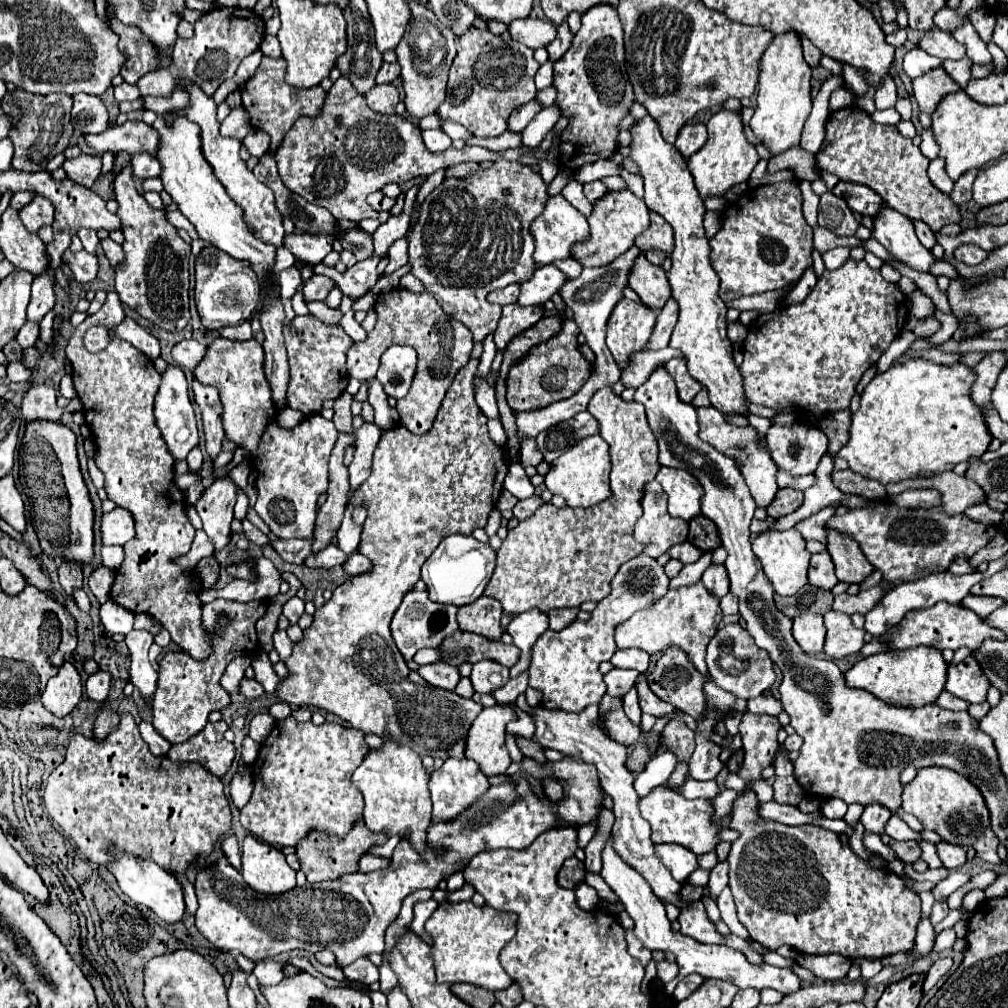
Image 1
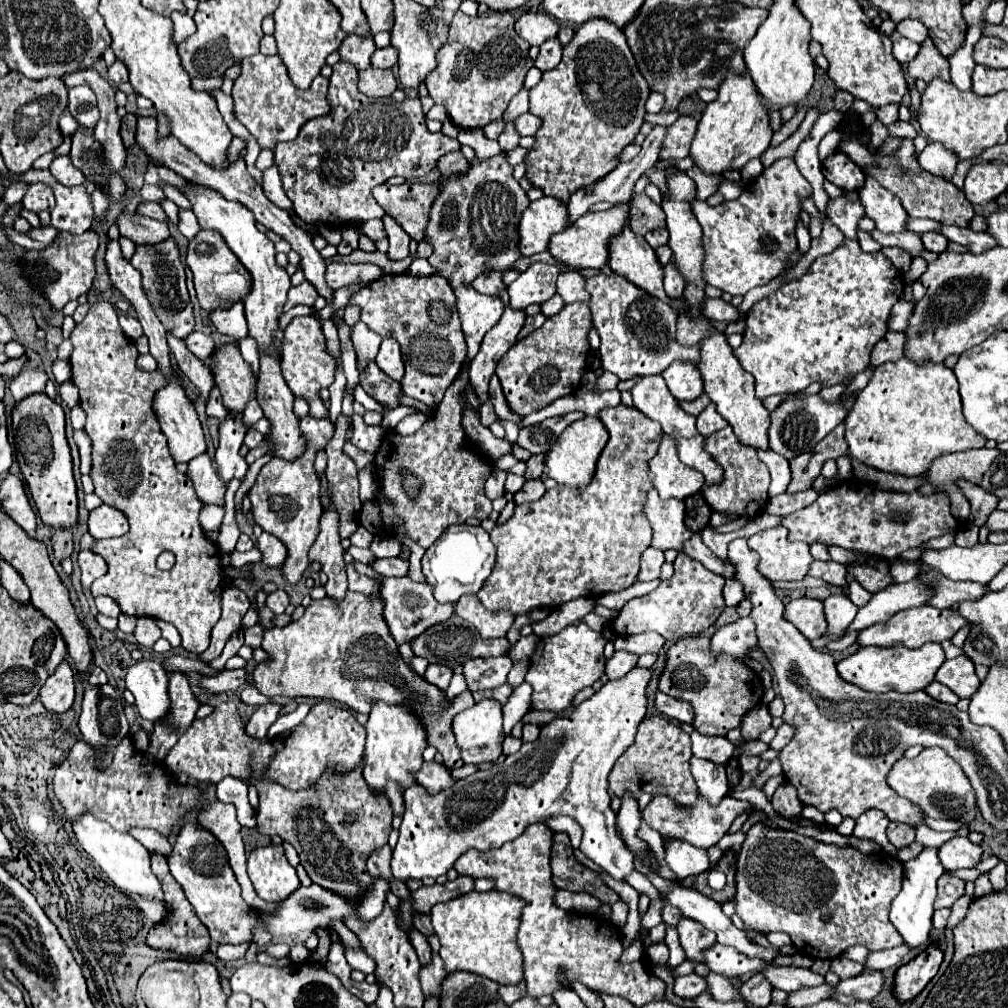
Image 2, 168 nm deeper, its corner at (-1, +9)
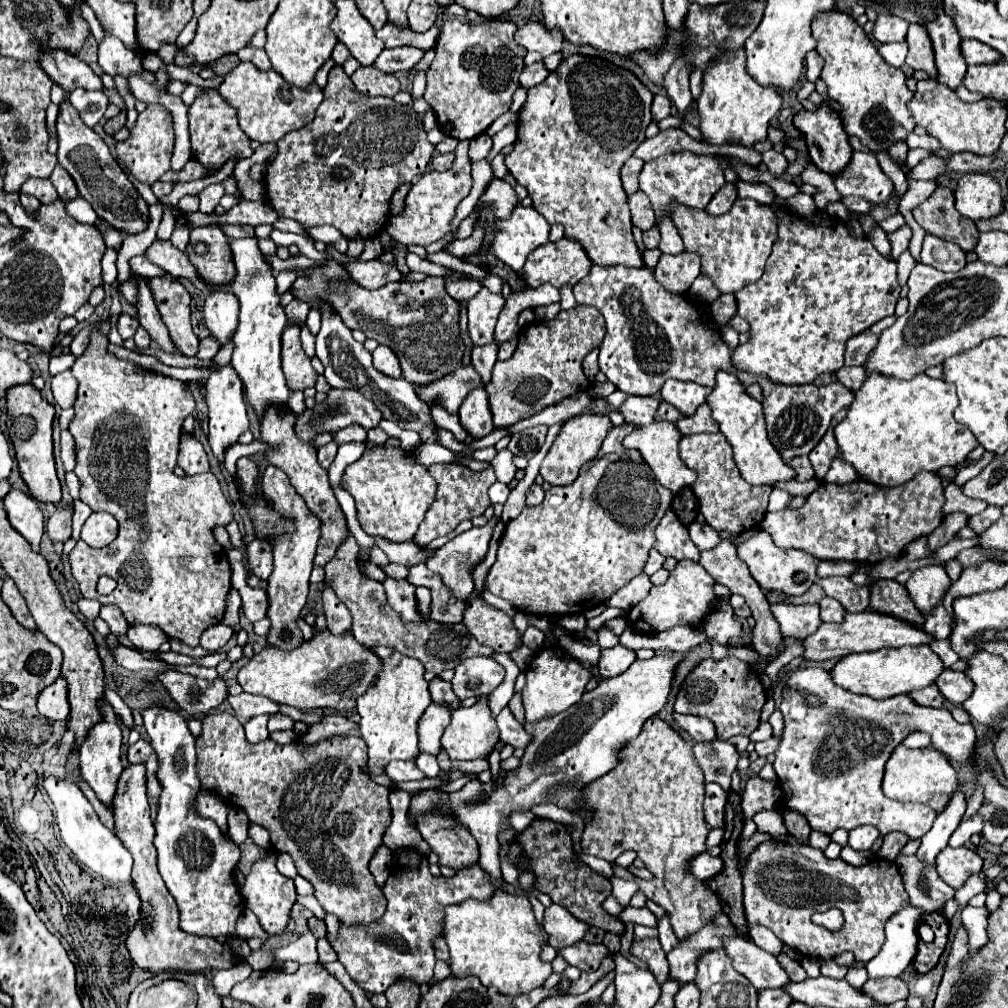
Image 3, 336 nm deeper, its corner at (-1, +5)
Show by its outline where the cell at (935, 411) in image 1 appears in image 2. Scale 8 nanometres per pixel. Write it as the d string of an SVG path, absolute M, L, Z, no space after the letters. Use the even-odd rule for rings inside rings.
M911 360L885 362L873 370L869 384L857 396L851 412L845 418L845 440L849 444L849 452L859 462L901 476L919 476L931 468L931 462L943 454L983 448L985 436L979 436L961 414L961 396L955 374L945 364L911 364Z

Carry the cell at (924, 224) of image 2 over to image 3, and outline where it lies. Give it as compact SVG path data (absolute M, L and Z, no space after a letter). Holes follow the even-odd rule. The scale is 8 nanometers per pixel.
M895 214L895 216L891 216L891 218L885 218L885 220L881 220L879 222L879 226L885 230L885 232L895 232L895 230L899 230L901 226L905 226L907 222L905 222L905 218L903 218L903 214Z

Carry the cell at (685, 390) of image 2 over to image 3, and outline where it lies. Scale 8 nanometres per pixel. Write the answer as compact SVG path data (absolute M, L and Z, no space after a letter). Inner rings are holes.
M667 380L661 388L661 398L675 408L679 408L685 416L695 414L695 410L705 402L711 390L707 386L683 380Z

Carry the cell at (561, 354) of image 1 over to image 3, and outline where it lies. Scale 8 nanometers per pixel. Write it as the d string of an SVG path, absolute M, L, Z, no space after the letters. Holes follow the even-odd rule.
M577 304L571 310L561 310L555 320L551 322L533 322L529 326L525 326L519 332L519 346L513 352L513 356L509 360L497 362L493 368L493 380L487 388L489 394L489 404L491 404L491 412L493 412L493 424L495 426L509 426L515 424L523 418L529 418L537 412L541 412L543 408L557 404L559 400L565 400L567 396L579 394L579 392L587 392L591 382L589 378L583 374L583 358L597 348L603 342L605 336L605 320L599 314L597 308L593 306L585 306L585 304Z

